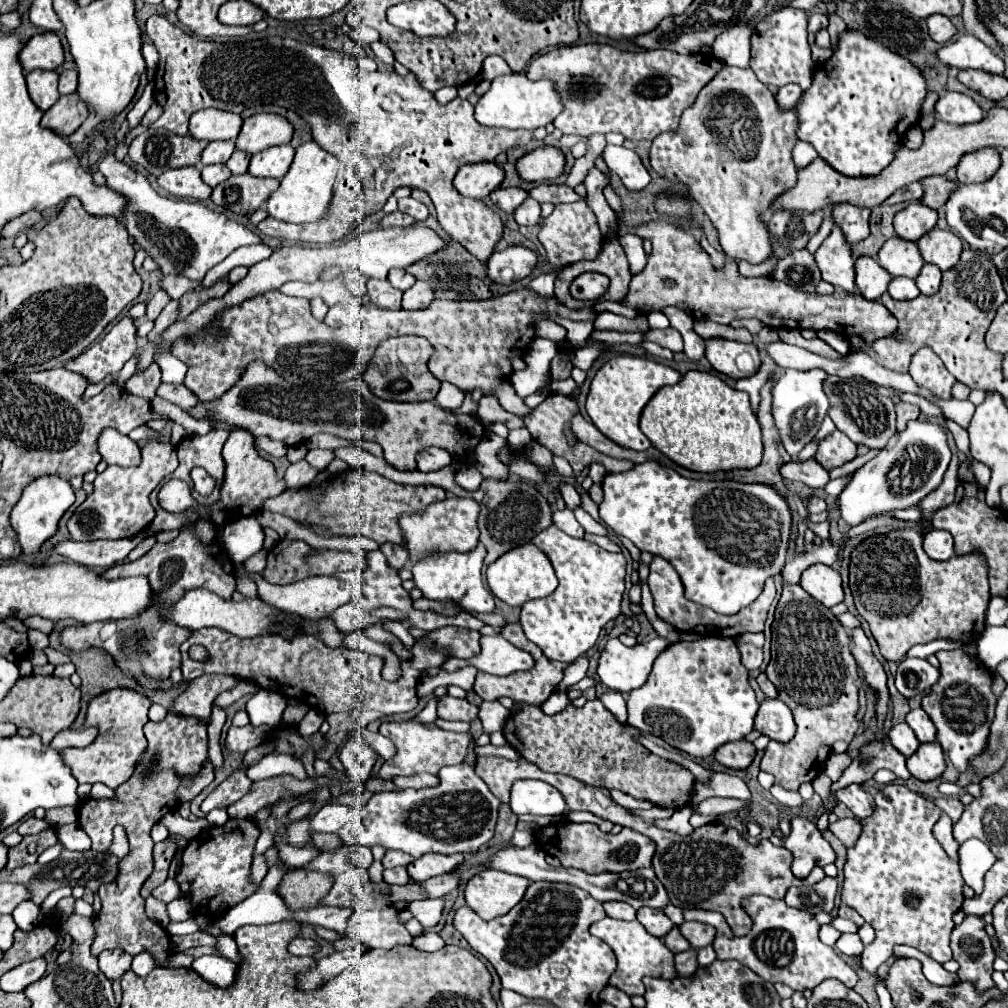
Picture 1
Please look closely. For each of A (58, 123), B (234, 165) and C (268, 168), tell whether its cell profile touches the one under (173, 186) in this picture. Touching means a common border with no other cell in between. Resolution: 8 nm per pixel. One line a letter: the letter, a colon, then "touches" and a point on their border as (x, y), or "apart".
A: apart
B: apart
C: apart

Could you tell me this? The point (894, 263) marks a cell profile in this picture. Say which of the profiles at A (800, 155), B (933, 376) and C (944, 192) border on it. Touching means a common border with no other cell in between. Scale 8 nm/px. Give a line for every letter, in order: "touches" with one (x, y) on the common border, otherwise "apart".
A: apart
B: apart
C: apart

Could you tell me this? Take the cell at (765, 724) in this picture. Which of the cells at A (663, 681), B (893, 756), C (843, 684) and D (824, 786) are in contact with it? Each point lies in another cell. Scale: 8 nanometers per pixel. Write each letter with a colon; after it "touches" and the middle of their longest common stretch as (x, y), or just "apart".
A: touches (755, 715)
B: apart
C: touches (793, 720)
D: apart

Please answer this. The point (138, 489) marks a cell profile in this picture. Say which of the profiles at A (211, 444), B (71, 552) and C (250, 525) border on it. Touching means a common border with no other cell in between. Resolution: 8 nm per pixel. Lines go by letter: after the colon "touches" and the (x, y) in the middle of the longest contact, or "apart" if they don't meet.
A: touches (178, 460)
B: touches (106, 539)
C: apart

